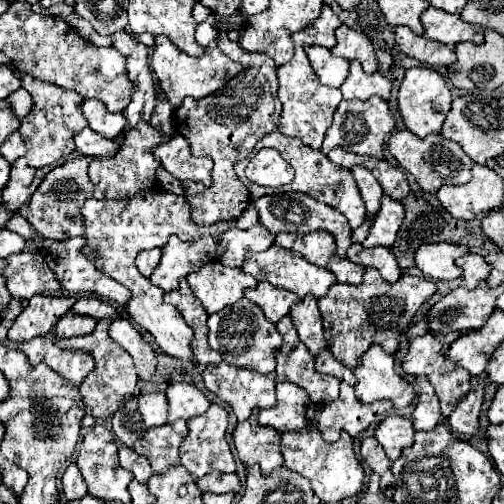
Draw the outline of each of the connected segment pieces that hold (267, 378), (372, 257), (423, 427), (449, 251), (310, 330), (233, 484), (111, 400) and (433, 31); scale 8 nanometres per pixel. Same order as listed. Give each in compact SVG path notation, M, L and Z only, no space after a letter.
M223 361L219 365L209 365L203 371L203 381L211 393L215 393L221 401L225 401L235 411L237 421L245 421L247 417L251 417L251 413L255 409L267 409L267 407L273 407L277 403L277 399L275 399L275 373L259 375L257 371L227 365Z
M351 245L347 251L347 259L351 263L363 265L363 267L375 267L381 271L383 279L389 283L395 283L401 277L401 269L395 261L395 255L387 247L371 247L365 249L363 245Z
M419 375L415 383L419 387L419 403L413 411L413 425L417 431L431 431L441 421L439 399L425 375Z
M429 243L415 253L415 265L435 281L453 281L461 277L455 259L467 255L469 249L455 243Z
M307 295L303 301L299 301L295 307L291 307L291 321L299 331L301 343L313 353L319 355L319 351L327 349L325 337L323 337L323 321L317 307L317 299L313 295Z
M211 471L205 477L197 479L197 487L201 491L209 491L209 493L229 493L229 491L237 493L241 489L239 477L235 473L227 475L221 471Z
M101 319L95 327L93 333L85 335L85 337L73 337L73 339L55 339L59 347L83 347L87 349L95 361L97 361L97 369L81 383L79 387L79 393L85 401L85 411L87 415L95 417L95 419L107 419L111 417L125 401L125 397L133 395L135 391L135 383L137 383L137 371L131 363L131 357L119 347L119 343L115 343L111 337L109 337L109 325L111 325L111 319Z
M429 7L423 15L421 21L425 25L425 37L437 41L437 43L445 43L455 47L461 41L471 41L471 43L483 43L483 33L485 29L473 23L465 23L461 21L459 15L451 15L445 13L441 9Z

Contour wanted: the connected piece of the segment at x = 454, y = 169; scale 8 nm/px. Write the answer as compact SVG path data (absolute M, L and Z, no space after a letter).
M405 129L405 131L393 133L387 147L391 155L399 161L399 165L407 169L417 179L419 187L427 193L437 193L443 185L461 185L471 179L471 167L473 167L471 157L459 147L459 143L443 139L439 133L419 139Z

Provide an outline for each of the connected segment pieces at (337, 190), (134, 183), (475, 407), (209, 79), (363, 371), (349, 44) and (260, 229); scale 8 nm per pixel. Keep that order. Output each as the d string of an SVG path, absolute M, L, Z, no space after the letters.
M273 131L271 135L265 135L263 139L273 139L273 147L275 147L275 149L283 155L283 159L295 169L295 179L293 179L289 185L281 188L281 190L272 190L272 188L260 186L249 181L245 176L245 169L243 169L243 171L235 171L238 178L248 188L252 199L277 192L305 193L305 195L309 195L309 197L313 197L313 199L317 199L317 201L321 201L321 203L325 203L325 205L329 205L329 207L341 211L341 213L347 217L351 229L357 229L357 227L363 223L363 219L365 219L365 205L363 205L363 199L361 199L361 195L359 195L359 187L357 187L357 183L355 183L355 177L351 175L349 169L343 169L343 167L331 163L331 161L327 159L327 155L323 155L321 151L315 151L315 149L311 149L311 147L299 143L299 139L285 137L285 135L279 133L279 131Z
M139 121L137 127L129 129L125 133L125 139L119 147L119 153L115 157L95 157L89 163L89 179L95 185L95 199L123 199L133 197L139 191L149 189L155 183L155 171L159 169L159 161L153 155L153 147L159 143L165 143L169 137L161 131L155 131L147 121Z
M489 381L479 383L473 391L469 391L469 395L465 399L461 399L461 403L455 407L455 411L449 415L449 427L451 431L459 433L459 435L469 435L475 437L481 429L479 423L479 415L481 415L481 403L483 403L483 391L489 385Z
M163 35L155 37L155 49L153 49L153 57L151 57L151 67L155 71L155 77L159 79L159 85L163 87L169 103L173 105L173 109L179 109L179 105L181 105L181 101L185 97L203 99L203 97L211 95L213 91L217 91L219 87L223 87L229 79L233 79L243 69L241 63L231 61L217 47L207 47L203 57L189 57L187 53L179 51Z
M373 345L361 357L361 365L355 367L353 373L357 377L355 395L361 403L389 399L395 409L403 409L415 399L413 385L395 371L395 359L379 345Z
M341 25L335 31L335 35L337 35L337 45L331 49L333 55L349 59L349 61L357 59L363 65L365 73L375 73L379 69L373 45L363 33L357 33L357 31L349 29L347 25Z
M261 223L251 229L229 229L219 236L217 260L228 267L241 267L243 259L251 251L265 251L273 245L275 235L267 231Z

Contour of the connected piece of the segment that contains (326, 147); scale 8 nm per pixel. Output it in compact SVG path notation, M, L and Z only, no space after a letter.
M371 97L367 101L357 101L357 99L341 101L335 111L333 125L327 129L321 151L329 153L333 147L341 147L357 155L373 155L373 157L383 159L383 143L385 143L385 137L393 129L395 129L395 117L391 115L387 101L379 97Z

